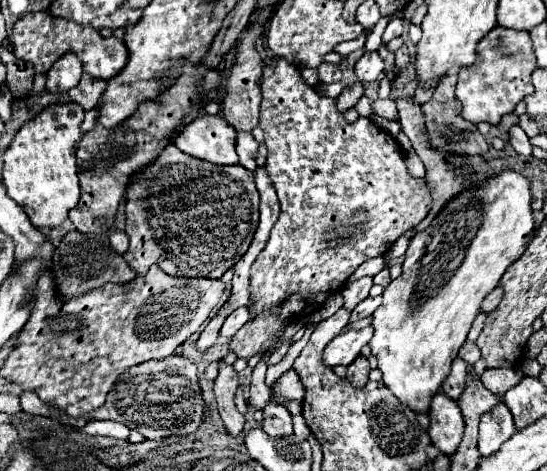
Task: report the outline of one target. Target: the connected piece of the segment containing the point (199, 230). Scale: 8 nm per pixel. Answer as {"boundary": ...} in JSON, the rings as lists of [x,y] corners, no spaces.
{"boundary":[[[168,144],[126,188],[126,234],[130,236],[130,246],[122,256],[136,274],[146,274],[152,264],[158,264],[168,276],[220,278],[244,256],[252,242],[258,226],[258,200],[254,174],[244,166],[216,166]]]}

